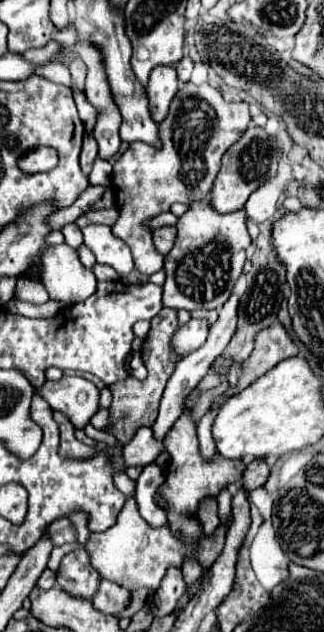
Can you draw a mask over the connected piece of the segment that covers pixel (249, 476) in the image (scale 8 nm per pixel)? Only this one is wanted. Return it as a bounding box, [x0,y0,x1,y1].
[242,458,272,492]

